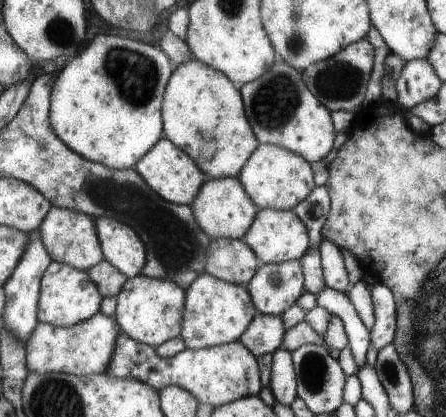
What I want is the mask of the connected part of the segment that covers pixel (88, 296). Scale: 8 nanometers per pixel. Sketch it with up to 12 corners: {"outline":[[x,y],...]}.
{"outline":[[51,261],[37,320],[70,327],[100,312],[88,271]]}

